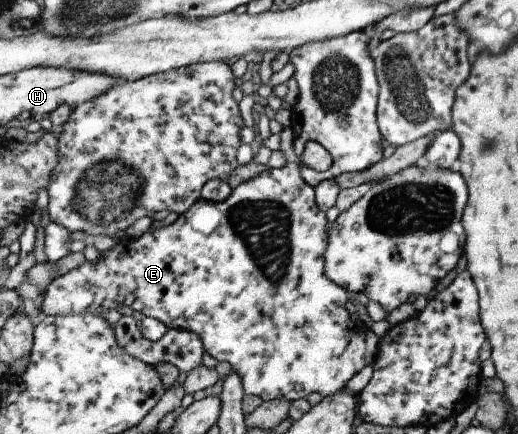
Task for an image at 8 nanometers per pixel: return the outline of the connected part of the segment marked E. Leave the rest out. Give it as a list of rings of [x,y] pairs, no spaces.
[[[283,126],[278,133],[280,137],[279,151],[283,154],[283,164],[278,168],[267,168],[257,176],[241,182],[234,187],[229,195],[220,202],[199,201],[191,206],[184,214],[168,226],[163,226],[147,231],[138,238],[119,241],[110,250],[103,252],[95,263],[85,261],[77,268],[69,270],[66,274],[53,280],[53,283],[44,293],[43,313],[47,316],[68,316],[71,314],[95,314],[103,315],[111,309],[117,309],[119,303],[131,303],[130,307],[140,311],[146,317],[157,318],[169,327],[169,329],[188,329],[195,332],[202,343],[202,348],[218,362],[225,360],[230,369],[240,375],[242,388],[245,394],[257,395],[262,401],[284,399],[292,402],[294,399],[305,398],[309,393],[317,391],[322,396],[329,396],[338,392],[348,379],[355,373],[359,373],[365,365],[369,365],[376,358],[376,351],[380,337],[375,336],[367,327],[365,331],[355,331],[355,323],[349,320],[349,314],[345,310],[345,303],[350,295],[342,287],[333,283],[324,274],[323,252],[327,245],[329,224],[325,220],[324,211],[314,202],[314,188],[306,184],[300,176],[300,168],[308,166],[315,171],[322,172],[331,164],[331,156],[316,141],[307,141],[303,153],[299,157],[295,155],[292,146],[292,131],[289,126]]]

